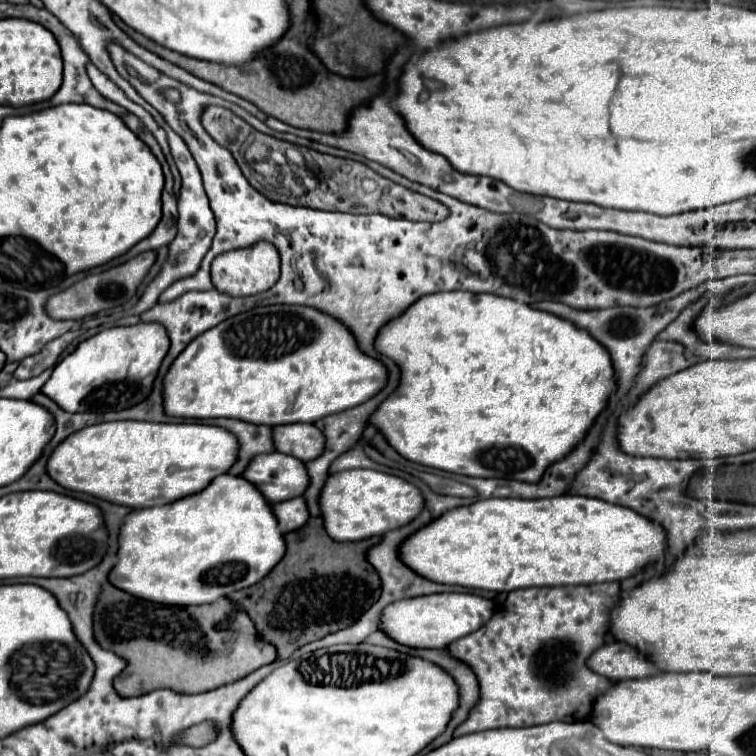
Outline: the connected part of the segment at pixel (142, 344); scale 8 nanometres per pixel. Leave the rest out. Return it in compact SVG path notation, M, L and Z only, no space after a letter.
M160 322L108 328L80 342L72 354L58 362L42 392L66 412L126 410L152 394L158 368L168 350L170 338Z

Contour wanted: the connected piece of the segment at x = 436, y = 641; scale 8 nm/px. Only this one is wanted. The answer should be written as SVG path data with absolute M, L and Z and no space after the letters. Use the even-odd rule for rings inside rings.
M450 592L406 598L386 606L382 616L382 630L400 644L414 648L446 648L454 640L482 628L494 616L494 602L476 594Z

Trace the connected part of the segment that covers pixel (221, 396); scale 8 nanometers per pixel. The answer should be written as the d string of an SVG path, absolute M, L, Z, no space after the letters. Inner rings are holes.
M258 306L252 308L248 312L242 312L234 318L228 318L226 322L220 322L218 326L214 326L214 330L206 330L206 334L200 334L198 338L194 338L194 342L190 342L190 346L186 346L186 350L174 360L174 364L170 366L166 378L164 378L164 410L168 416L176 416L176 418L194 418L194 420L204 420L204 418L238 418L244 422L252 422L252 424L266 424L266 426L280 426L280 424L292 423L310 423L318 422L320 418L338 414L342 410L350 410L354 406L360 406L364 402L368 402L372 396L376 396L380 390L384 390L388 384L388 370L386 366L364 354L354 338L354 334L350 332L350 328L346 324L342 324L340 320L332 318L330 314L310 308L310 306Z

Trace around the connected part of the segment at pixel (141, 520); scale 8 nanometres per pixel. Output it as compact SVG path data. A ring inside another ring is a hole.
M226 474L226 478L212 482L210 490L202 490L198 498L186 498L186 502L174 502L174 506L142 508L130 514L122 526L118 560L110 572L110 584L128 594L136 594L136 598L146 598L158 604L212 604L222 596L264 580L284 554L286 542L284 534L278 530L278 518L272 504L246 478Z

